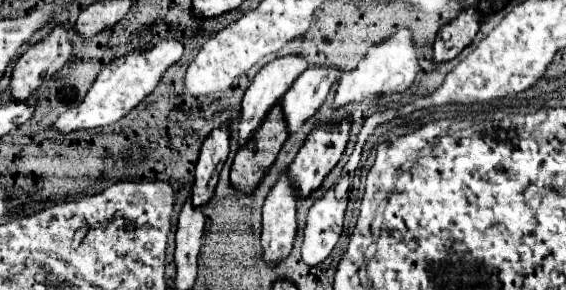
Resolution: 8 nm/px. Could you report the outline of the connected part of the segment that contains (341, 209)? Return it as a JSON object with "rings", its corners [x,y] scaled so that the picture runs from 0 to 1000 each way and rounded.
{"rings":[[[587,652],[572,666],[572,679],[551,707],[541,748],[534,900],[548,921],[562,921],[565,907],[572,907],[604,803],[617,666],[602,686],[594,679],[595,690],[590,669]]]}

